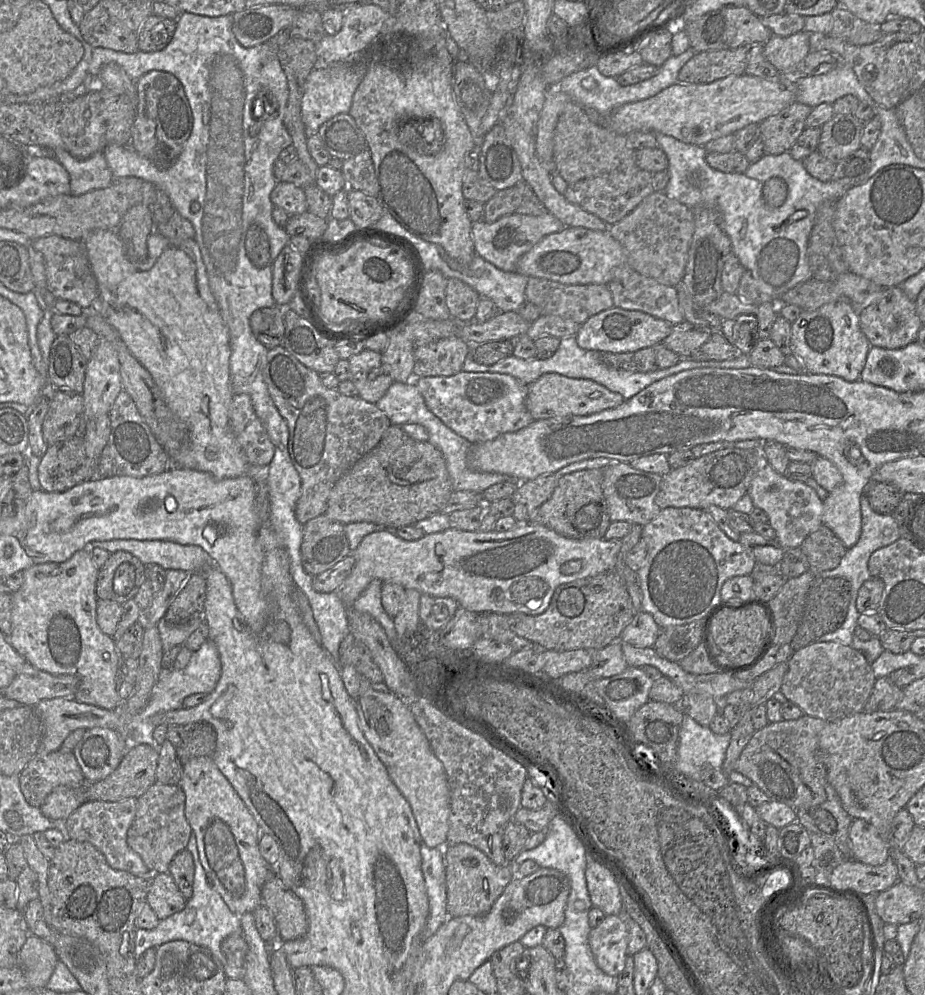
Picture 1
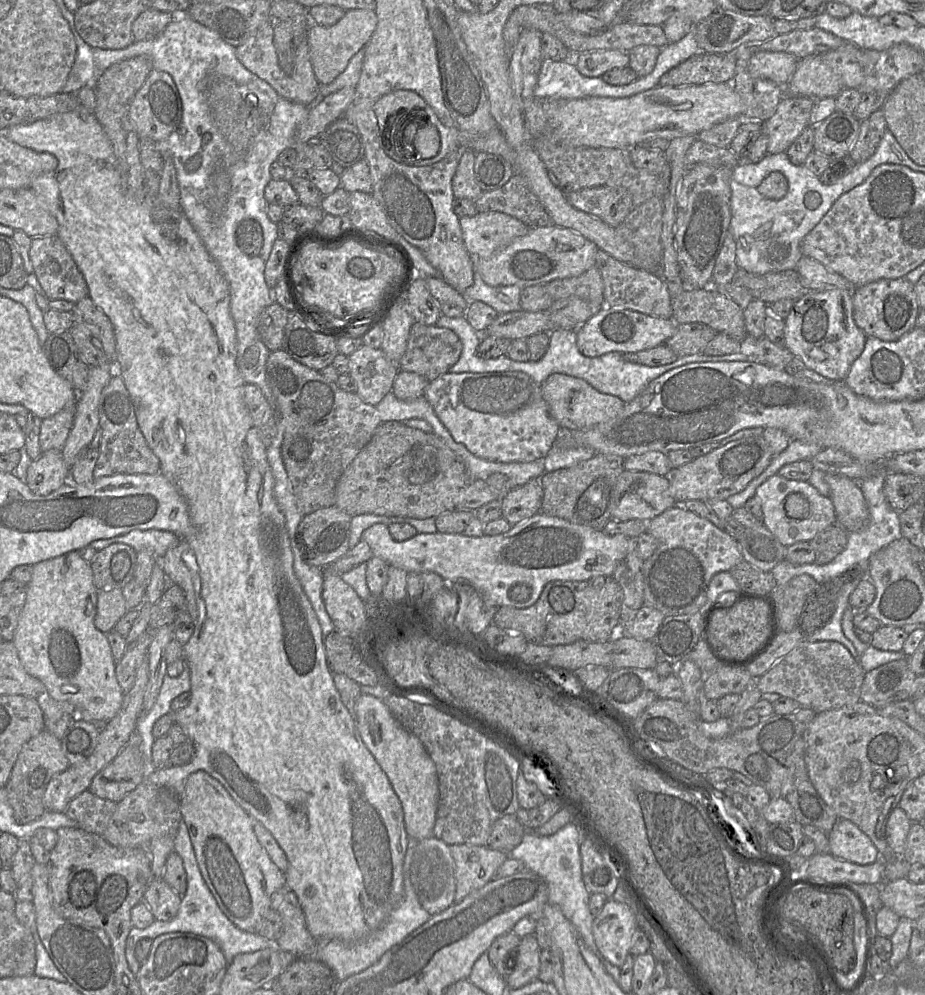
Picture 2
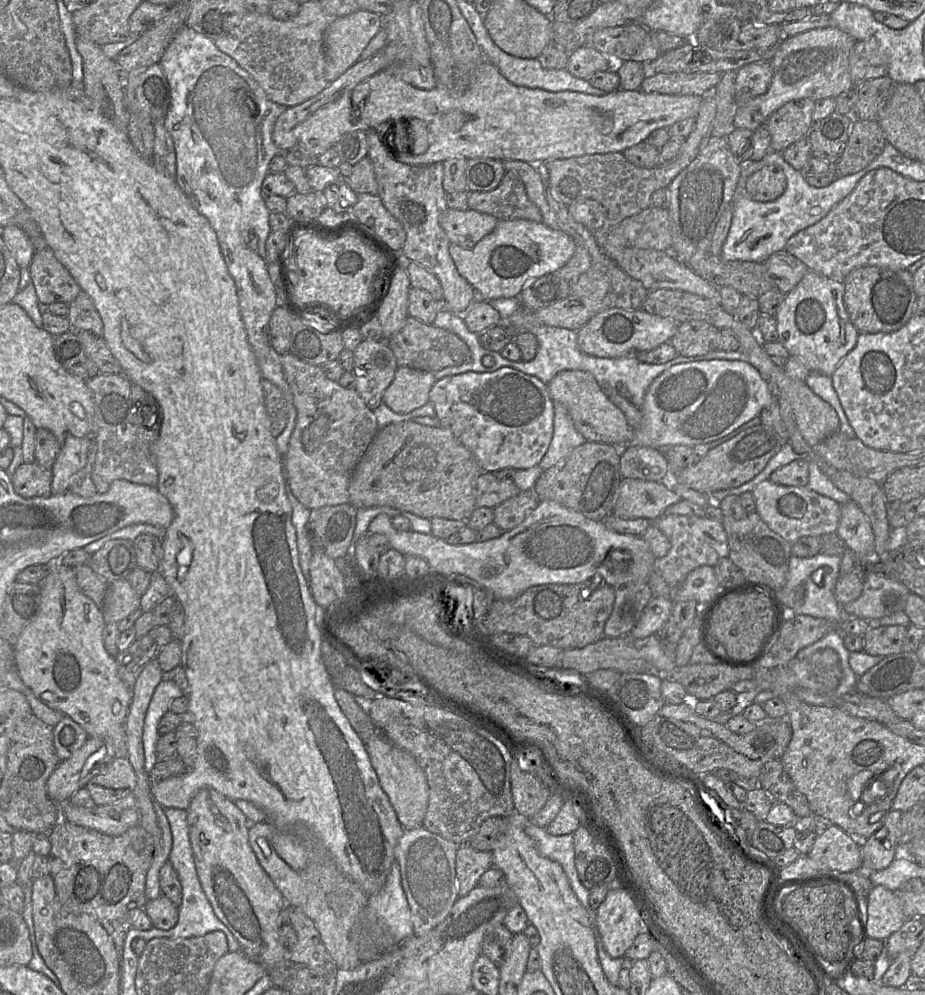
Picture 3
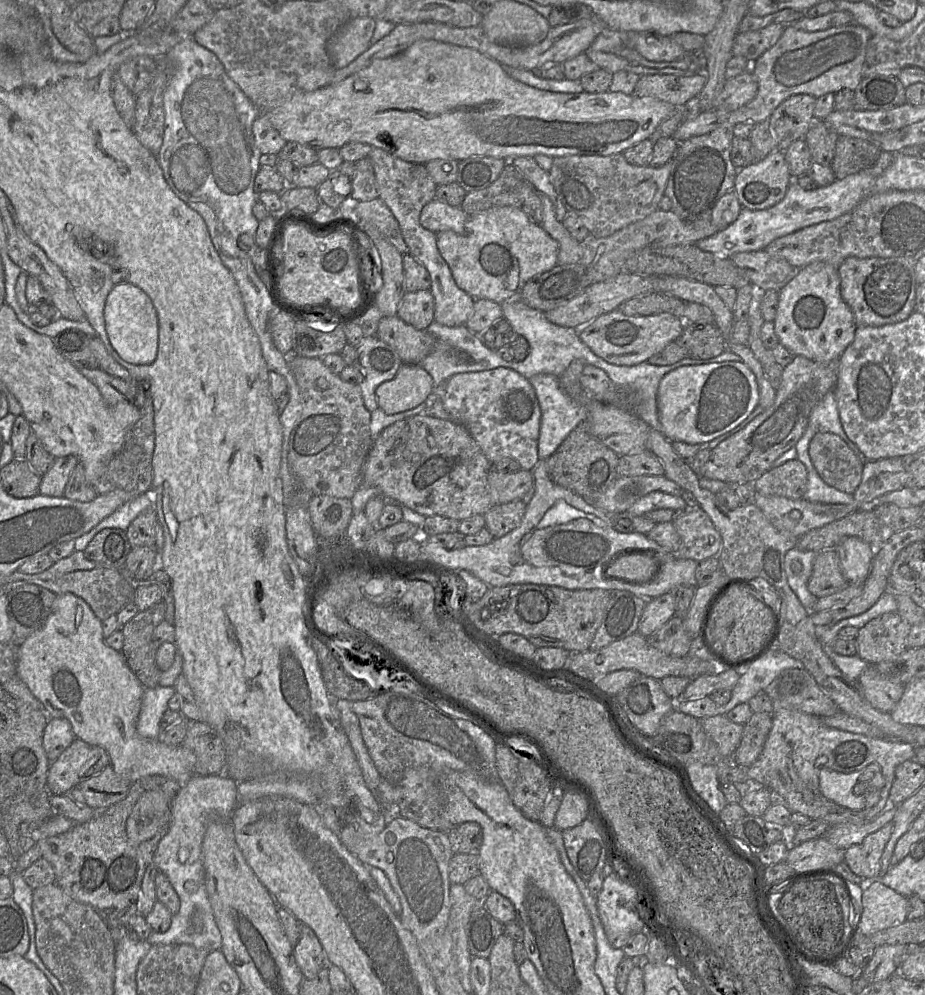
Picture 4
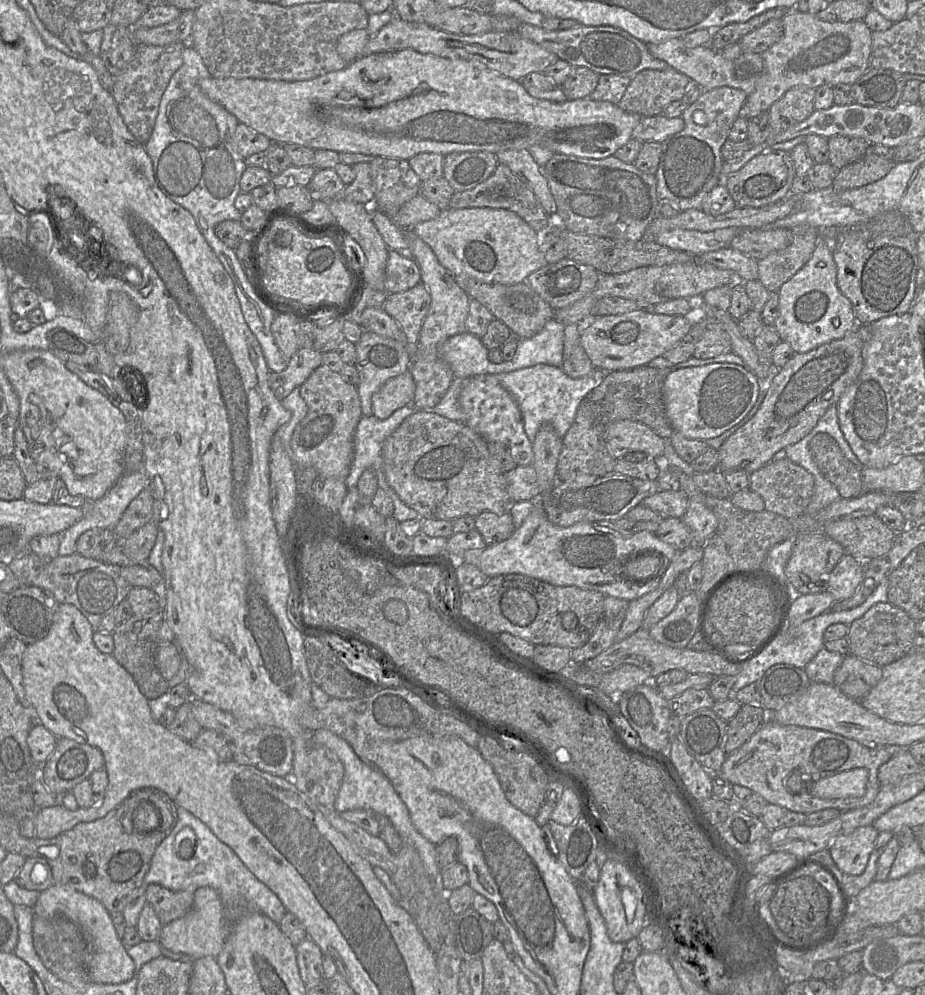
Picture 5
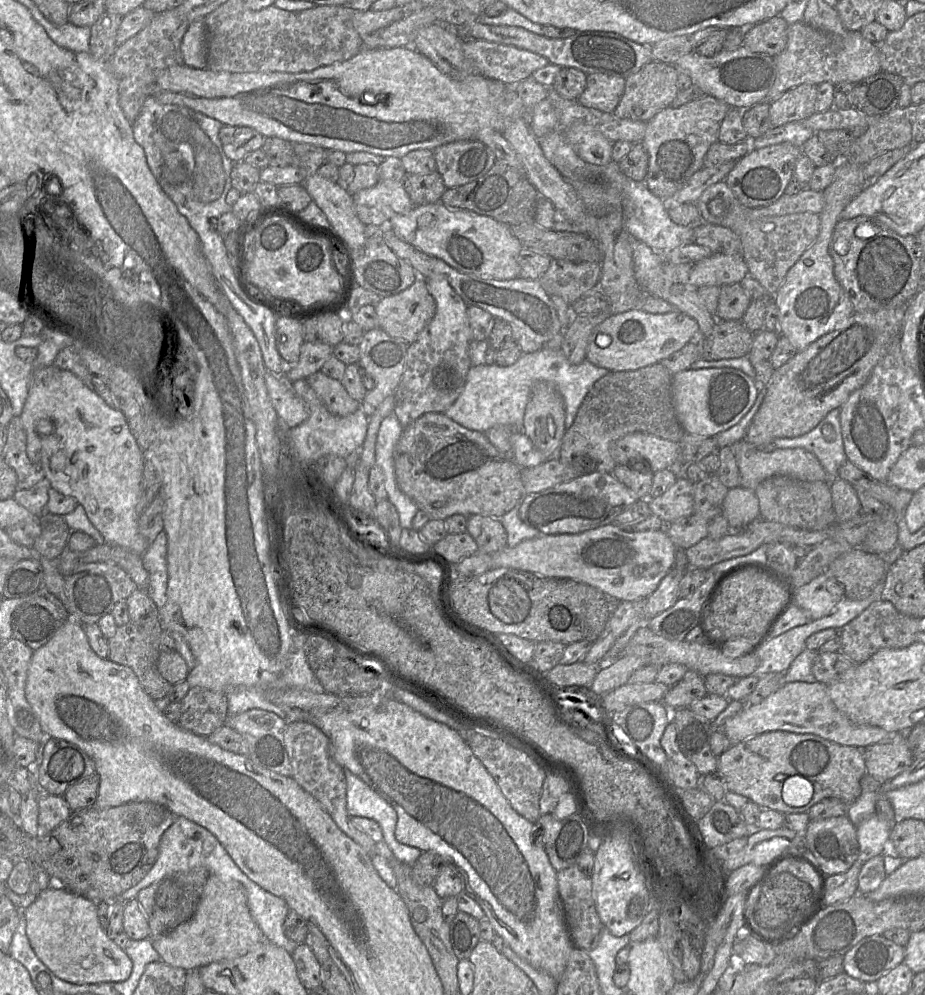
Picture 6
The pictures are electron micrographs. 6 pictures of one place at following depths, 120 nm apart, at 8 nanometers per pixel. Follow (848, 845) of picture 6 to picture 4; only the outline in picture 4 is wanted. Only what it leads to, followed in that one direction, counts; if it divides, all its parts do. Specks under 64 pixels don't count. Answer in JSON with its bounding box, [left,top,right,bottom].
[844,822,894,878]

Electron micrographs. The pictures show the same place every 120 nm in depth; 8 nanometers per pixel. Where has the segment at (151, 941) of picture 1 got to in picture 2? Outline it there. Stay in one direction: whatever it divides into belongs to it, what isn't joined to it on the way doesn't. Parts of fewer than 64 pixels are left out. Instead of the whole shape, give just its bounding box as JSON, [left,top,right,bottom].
[127,822,277,964]

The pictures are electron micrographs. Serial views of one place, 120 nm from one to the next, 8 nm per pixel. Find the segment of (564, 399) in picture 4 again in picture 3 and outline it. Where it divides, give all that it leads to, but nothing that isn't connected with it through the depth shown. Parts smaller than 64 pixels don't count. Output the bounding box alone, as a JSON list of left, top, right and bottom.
[539,400,587,471]

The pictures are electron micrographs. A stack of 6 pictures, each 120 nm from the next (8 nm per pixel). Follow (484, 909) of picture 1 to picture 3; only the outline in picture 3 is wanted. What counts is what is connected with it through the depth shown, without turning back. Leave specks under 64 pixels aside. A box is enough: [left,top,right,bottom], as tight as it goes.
[455,844,493,896]

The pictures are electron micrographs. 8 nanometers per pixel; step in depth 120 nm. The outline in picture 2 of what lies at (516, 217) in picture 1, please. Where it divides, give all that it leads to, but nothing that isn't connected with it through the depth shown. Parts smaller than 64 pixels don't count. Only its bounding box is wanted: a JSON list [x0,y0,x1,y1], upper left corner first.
[459,212,530,258]

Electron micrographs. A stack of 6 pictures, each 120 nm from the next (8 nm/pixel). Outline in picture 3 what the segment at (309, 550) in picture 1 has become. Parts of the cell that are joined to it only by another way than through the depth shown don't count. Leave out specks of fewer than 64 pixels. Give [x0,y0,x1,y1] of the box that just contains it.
[307,503,357,559]

